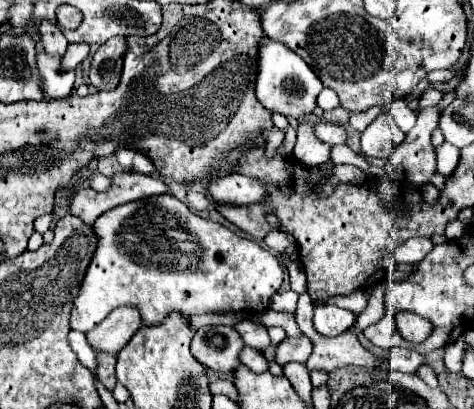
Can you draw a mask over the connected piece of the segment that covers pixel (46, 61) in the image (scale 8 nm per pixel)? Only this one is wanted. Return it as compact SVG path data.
M40 52L36 56L38 74L46 98L66 98L74 88L74 70L62 70L62 56Z

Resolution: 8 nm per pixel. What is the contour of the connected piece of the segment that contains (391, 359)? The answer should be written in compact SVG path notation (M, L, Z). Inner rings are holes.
M392 348L386 356L386 368L394 370L394 372L416 374L422 364L426 364L424 356L418 354L416 350L408 350L408 348Z

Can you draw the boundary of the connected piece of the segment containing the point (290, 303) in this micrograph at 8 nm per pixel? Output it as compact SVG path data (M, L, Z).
M293 290L283 293L276 293L271 299L270 307L276 312L290 312L296 310L299 294Z

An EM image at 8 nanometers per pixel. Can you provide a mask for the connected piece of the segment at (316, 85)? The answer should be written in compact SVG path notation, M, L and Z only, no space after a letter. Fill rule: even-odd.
M262 38L260 42L260 54L258 54L258 74L254 82L256 98L260 104L272 112L280 112L284 116L294 116L296 120L302 120L304 116L312 114L316 108L316 98L322 90L322 82L312 72L312 68L288 46L282 42Z

